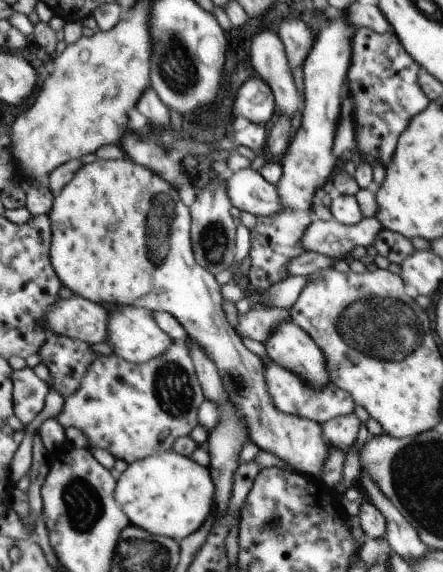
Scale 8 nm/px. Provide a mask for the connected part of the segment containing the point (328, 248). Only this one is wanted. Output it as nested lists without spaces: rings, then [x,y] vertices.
[[[364,217],[358,224],[346,226],[336,219],[312,221],[304,232],[304,250],[324,254],[336,260],[344,259],[352,248],[367,248],[376,242],[382,224],[376,217]]]

